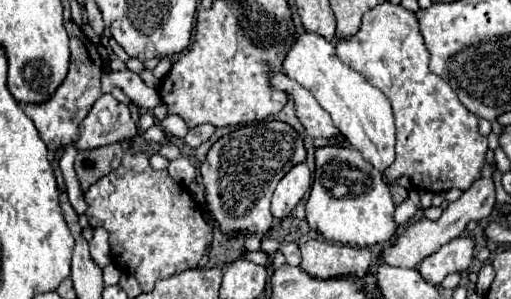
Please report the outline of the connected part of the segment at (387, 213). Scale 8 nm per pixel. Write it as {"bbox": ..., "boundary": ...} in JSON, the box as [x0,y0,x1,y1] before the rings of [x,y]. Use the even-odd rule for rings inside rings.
{"bbox":[306,145,394,247],"boundary":[[[348,145],[318,147],[316,171],[310,197],[306,201],[306,221],[310,229],[318,231],[326,241],[372,247],[386,243],[394,231],[394,203],[390,197],[390,185],[382,179],[358,149]]]}

